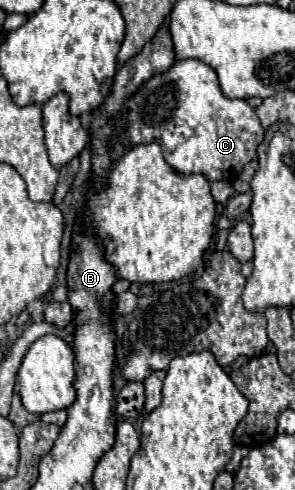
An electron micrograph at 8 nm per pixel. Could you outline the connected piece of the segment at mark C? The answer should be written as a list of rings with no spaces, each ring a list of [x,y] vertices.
[[[196,58],[178,60],[168,72],[150,78],[136,90],[134,96],[130,96],[126,108],[126,142],[132,146],[154,140],[162,142],[164,124],[168,124],[172,118],[186,120],[196,132],[198,146],[194,150],[176,148],[174,152],[164,148],[164,158],[174,170],[182,174],[200,172],[210,182],[232,180],[242,170],[242,164],[246,166],[250,160],[254,160],[254,148],[258,148],[258,144],[264,140],[264,128],[260,126],[254,108],[246,100],[226,98],[220,92],[216,72]]]

